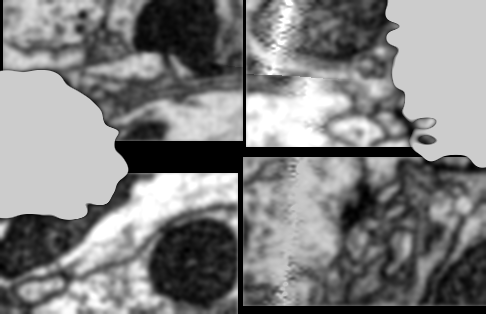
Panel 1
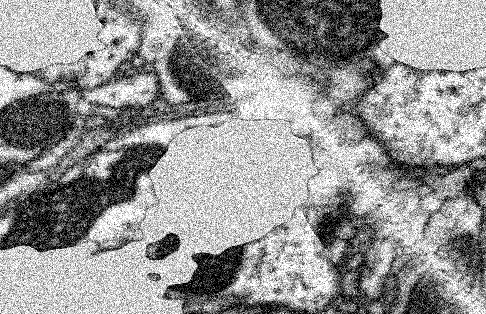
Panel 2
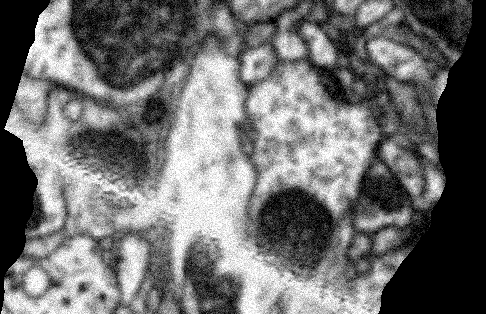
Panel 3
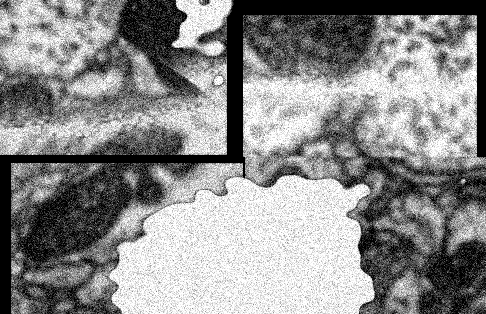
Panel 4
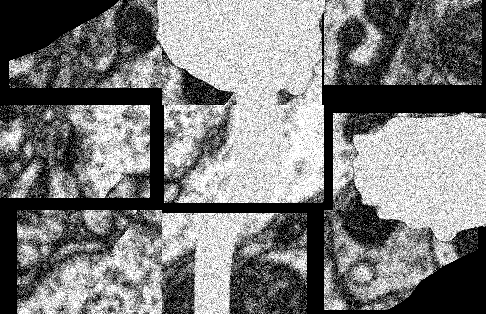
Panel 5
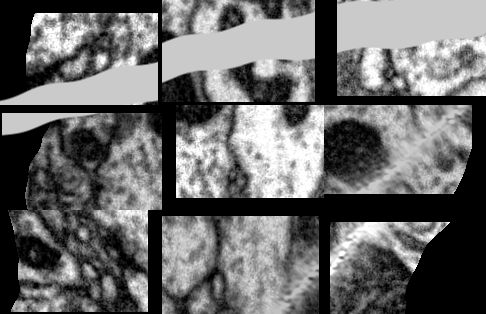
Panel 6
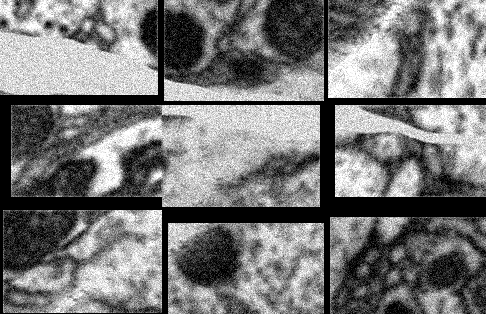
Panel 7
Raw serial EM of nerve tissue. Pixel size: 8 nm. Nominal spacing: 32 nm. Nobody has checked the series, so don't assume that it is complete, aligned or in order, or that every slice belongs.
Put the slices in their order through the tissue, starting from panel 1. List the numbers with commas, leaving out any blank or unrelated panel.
1, 2, 3, 4, 5, 6, 7

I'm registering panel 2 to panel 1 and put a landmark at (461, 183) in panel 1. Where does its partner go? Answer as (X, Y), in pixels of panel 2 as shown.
(426, 182)

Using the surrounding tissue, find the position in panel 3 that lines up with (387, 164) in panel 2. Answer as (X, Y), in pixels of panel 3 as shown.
(305, 7)

